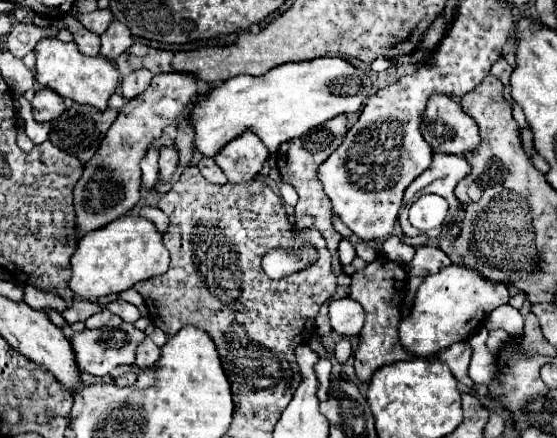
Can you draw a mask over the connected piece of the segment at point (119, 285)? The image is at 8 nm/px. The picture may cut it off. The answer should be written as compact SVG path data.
M124 215L108 223L108 227L84 235L72 255L70 289L82 299L98 299L106 295L120 295L138 281L164 275L168 271L170 255L162 243L162 235L152 221L144 217Z

